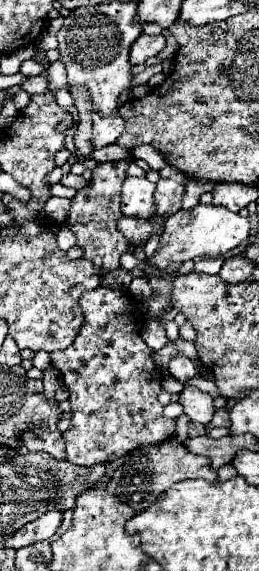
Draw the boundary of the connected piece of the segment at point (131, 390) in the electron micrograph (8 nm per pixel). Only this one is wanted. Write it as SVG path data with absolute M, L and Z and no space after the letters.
M107 287L83 293L85 321L79 334L67 349L51 353L51 365L59 369L63 385L69 389L73 427L63 437L67 461L75 465L91 467L113 461L141 445L167 441L175 431L175 421L163 417L163 405L157 401L161 371L153 365L153 351L139 335L141 305L123 293Z

